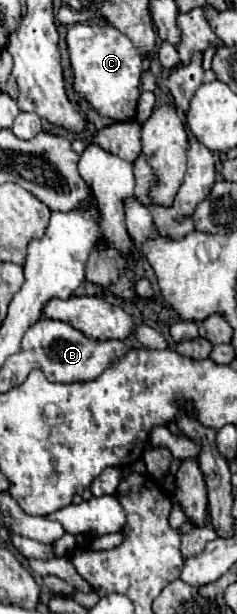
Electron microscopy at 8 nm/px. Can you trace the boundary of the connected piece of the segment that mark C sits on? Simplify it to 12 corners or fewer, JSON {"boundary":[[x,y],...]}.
{"boundary":[[72,24],[74,90],[102,116],[136,116],[142,58],[116,28]]}

